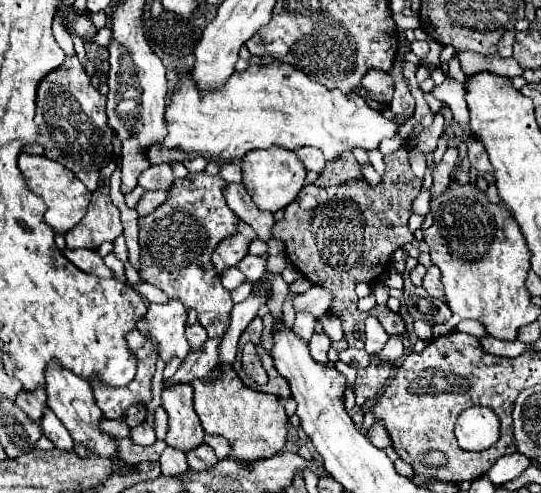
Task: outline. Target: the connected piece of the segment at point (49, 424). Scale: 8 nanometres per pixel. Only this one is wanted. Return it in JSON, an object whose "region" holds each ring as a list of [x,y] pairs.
{"region":[[[51,410],[47,414],[43,414],[41,428],[43,428],[43,434],[55,444],[55,448],[65,450],[65,452],[73,452],[71,434],[67,434],[67,428],[59,422],[59,418],[55,418],[55,414]]]}

